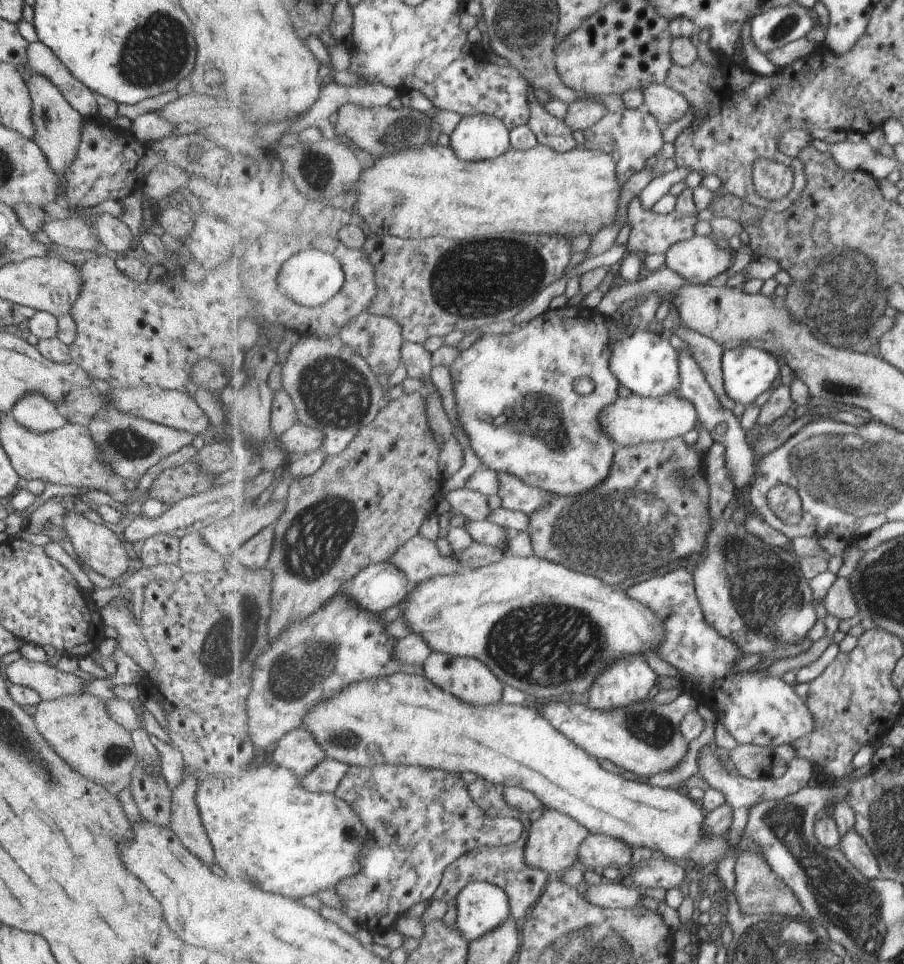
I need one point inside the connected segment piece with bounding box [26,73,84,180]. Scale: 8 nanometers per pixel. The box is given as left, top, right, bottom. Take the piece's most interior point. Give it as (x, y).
(57, 126)

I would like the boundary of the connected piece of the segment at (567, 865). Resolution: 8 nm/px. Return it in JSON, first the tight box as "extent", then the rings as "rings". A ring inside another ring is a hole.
{"extent":[525,809,590,875],"rings":[[[556,809],[546,810],[541,817],[532,824],[530,840],[525,846],[525,862],[527,866],[535,870],[545,870],[553,875],[554,872],[565,872],[572,867],[579,866],[579,846],[586,841],[590,831],[574,820]]]}

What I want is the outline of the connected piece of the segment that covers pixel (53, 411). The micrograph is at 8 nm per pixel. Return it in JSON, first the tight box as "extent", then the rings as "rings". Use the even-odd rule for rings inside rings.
{"extent":[9,392,67,432],"rings":[[[37,392],[23,394],[23,398],[19,398],[9,410],[9,416],[19,426],[33,432],[51,432],[67,423],[58,412],[58,407]]]}

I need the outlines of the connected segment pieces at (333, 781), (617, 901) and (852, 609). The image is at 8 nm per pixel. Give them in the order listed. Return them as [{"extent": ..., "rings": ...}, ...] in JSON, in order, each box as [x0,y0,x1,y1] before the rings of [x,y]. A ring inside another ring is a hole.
[{"extent":[301,757,349,794],"rings":[[[326,757],[313,772],[301,777],[301,784],[303,788],[315,794],[333,794],[336,793],[347,770],[349,765],[346,763]]]},{"extent":[584,878,645,908],"rings":[[[603,878],[599,884],[589,885],[584,892],[584,898],[593,904],[605,907],[637,908],[643,906],[641,900],[645,898],[639,894],[635,886],[625,886],[618,881],[609,881]]]},{"extent":[824,577,859,624],"rings":[[[849,577],[838,578],[831,590],[829,590],[824,606],[827,613],[837,618],[841,624],[848,618],[859,616],[858,602],[855,600],[853,590],[851,590]]]}]

